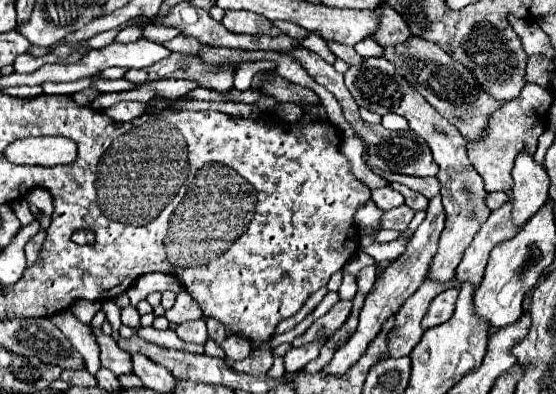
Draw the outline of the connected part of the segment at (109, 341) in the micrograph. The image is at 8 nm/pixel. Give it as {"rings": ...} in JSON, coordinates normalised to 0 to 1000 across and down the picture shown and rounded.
{"rings":[[[165,830],[165,845],[176,865],[176,881],[180,881],[180,916],[183,916],[183,931],[198,937],[201,947],[209,952],[219,952],[219,947],[234,947],[237,931],[234,931],[234,896],[219,891],[209,865],[194,850],[183,845],[183,835],[173,835]]]}

